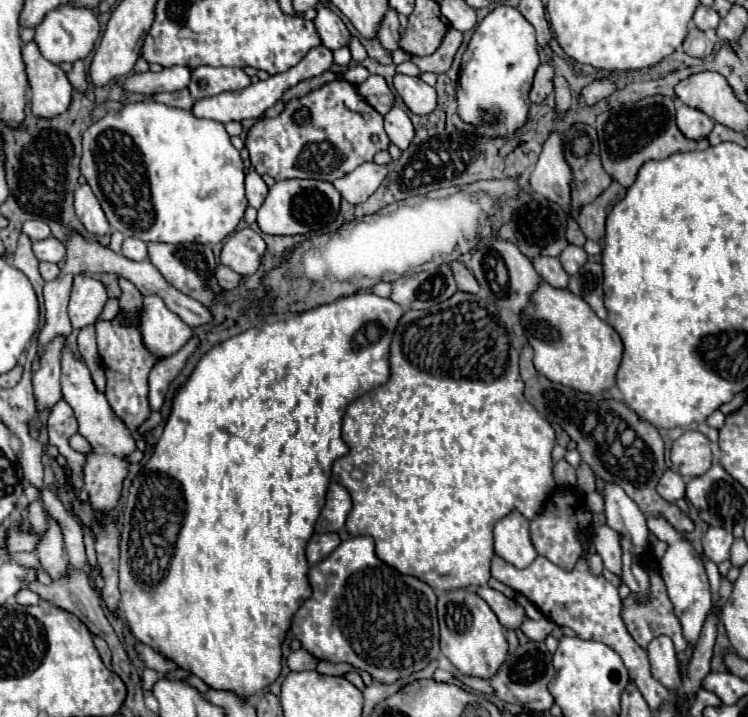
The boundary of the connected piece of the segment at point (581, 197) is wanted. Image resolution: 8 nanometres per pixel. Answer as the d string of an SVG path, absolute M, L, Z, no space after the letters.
M596 149L584 157L568 155L568 163L574 171L572 209L580 211L584 205L592 203L604 189L608 189L612 179L608 177L608 173L604 173Z

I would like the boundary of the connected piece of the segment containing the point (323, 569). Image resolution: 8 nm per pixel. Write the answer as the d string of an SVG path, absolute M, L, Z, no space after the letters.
M350 537L346 541L342 541L324 561L316 563L314 567L310 567L310 573L308 573L308 579L310 579L310 585L312 585L312 597L308 601L304 601L304 605L296 611L294 619L292 619L292 633L300 639L302 647L306 647L306 651L310 651L316 659L320 661L332 661L332 663L350 663L358 669L364 669L372 675L374 681L382 681L382 683L392 683L400 677L408 677L420 669L424 669L430 661L434 661L438 655L440 655L440 647L438 647L438 619L436 619L436 595L434 595L434 589L416 579L416 577L410 577L410 575L402 575L398 573L396 569L392 569L390 565L382 563L376 553L374 553L374 541L372 537Z

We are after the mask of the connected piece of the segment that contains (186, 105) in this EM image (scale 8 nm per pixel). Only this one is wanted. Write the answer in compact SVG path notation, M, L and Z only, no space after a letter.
M182 89L176 93L154 93L150 101L158 101L158 103L164 103L168 107L178 107L178 109L190 109L194 105L194 99L190 97L188 89Z

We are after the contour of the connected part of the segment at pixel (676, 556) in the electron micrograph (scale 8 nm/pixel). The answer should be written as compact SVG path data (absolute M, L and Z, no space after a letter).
M646 517L646 523L648 523L650 533L656 539L668 543L668 549L658 563L660 575L666 583L666 591L668 591L668 597L674 605L674 613L680 619L684 639L688 641L690 647L694 647L698 637L700 637L700 631L704 627L704 621L706 621L708 613L712 611L712 599L710 599L710 587L708 587L708 577L706 577L706 571L704 571L704 563L696 555L690 541L684 539L684 535L680 531L676 531L664 517Z

